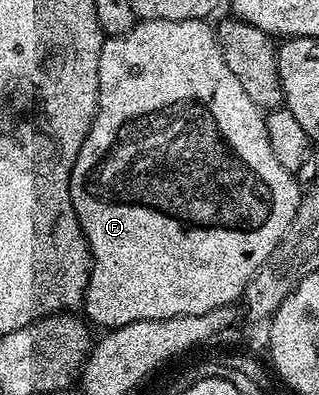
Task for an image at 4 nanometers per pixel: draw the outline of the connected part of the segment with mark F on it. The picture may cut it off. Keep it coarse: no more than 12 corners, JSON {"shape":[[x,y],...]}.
{"shape":[[203,20],[108,37],[101,330],[242,299],[303,188]]}

